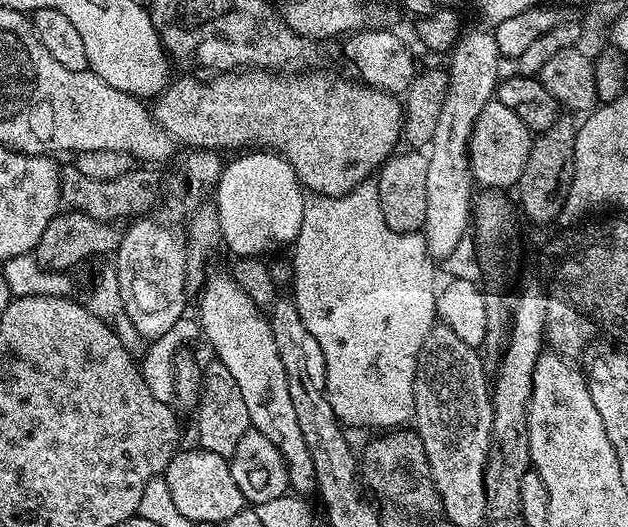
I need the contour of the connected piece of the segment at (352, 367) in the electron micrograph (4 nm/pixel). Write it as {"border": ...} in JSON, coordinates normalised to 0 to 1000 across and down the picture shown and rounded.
{"border":[[[596,343],[576,345],[554,368],[525,376],[516,368],[505,368],[487,378],[479,436],[473,444],[465,478],[460,484],[463,518],[467,522],[467,564],[473,577],[473,592],[479,592],[479,607],[486,607],[486,622],[498,630],[505,653],[511,653],[511,668],[518,676],[518,706],[521,708],[521,757],[530,774],[533,791],[541,803],[559,808],[610,808],[604,812],[635,812],[656,799],[661,782],[661,700],[670,668],[670,653],[677,653],[677,638],[696,615],[693,569],[696,541],[693,543],[693,505],[672,442],[626,440],[619,425],[613,425],[613,410],[607,410],[604,374]]]}

